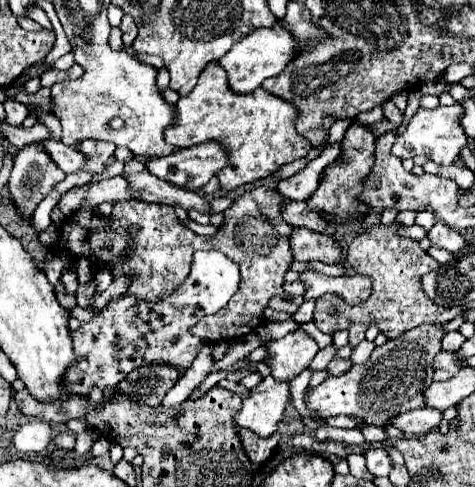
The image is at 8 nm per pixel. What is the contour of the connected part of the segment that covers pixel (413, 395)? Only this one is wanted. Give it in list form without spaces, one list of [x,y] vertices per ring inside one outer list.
[[[422,323],[396,339],[376,347],[366,365],[352,365],[346,373],[328,377],[322,385],[308,389],[308,407],[326,419],[330,415],[348,415],[366,425],[386,425],[396,415],[424,407],[424,391],[432,383],[432,361],[442,351],[442,323]]]

